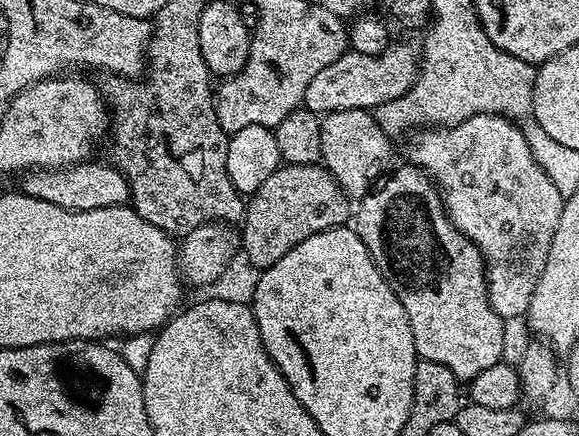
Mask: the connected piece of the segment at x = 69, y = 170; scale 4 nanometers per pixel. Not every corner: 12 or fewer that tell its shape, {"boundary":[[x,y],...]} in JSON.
{"boundary":[[112,163],[24,173],[26,196],[86,212],[130,203]]}

